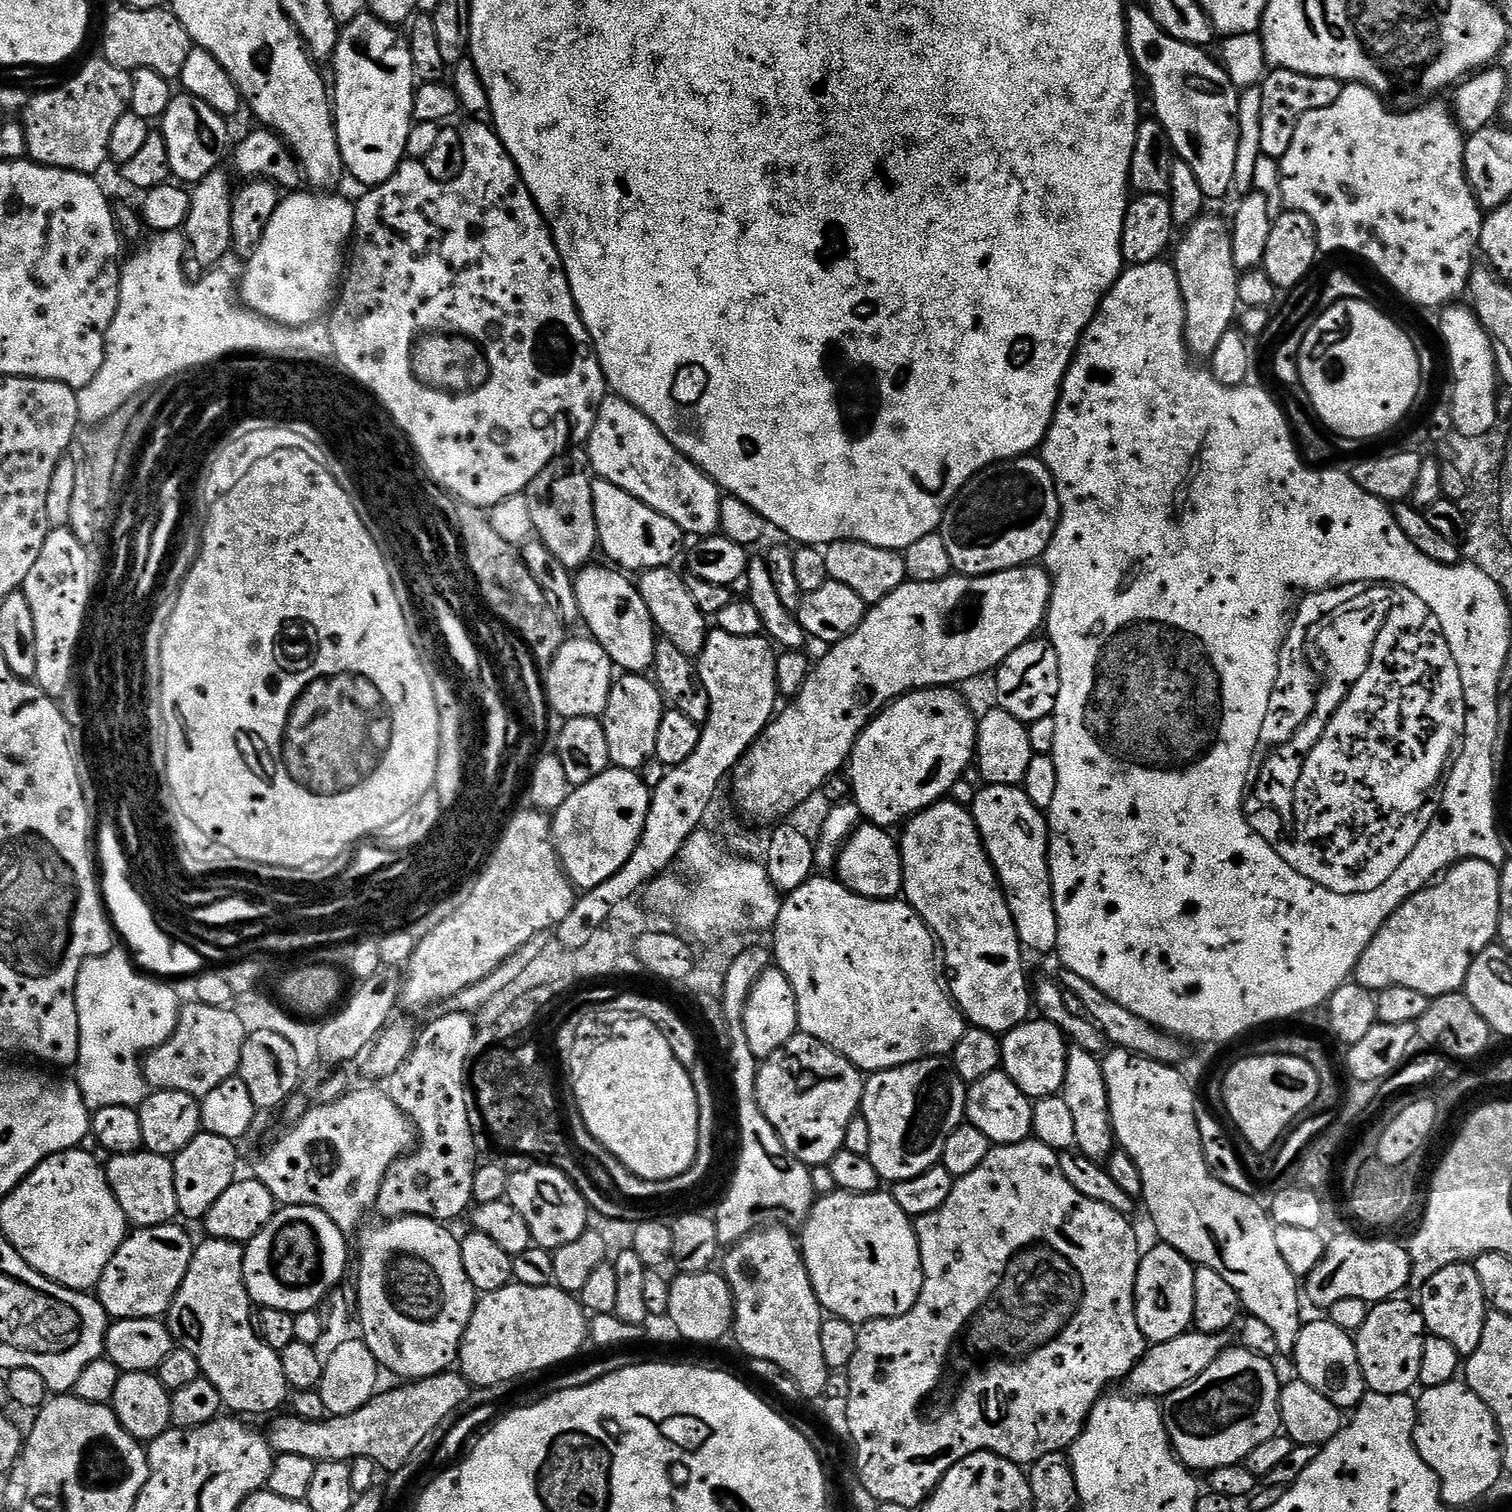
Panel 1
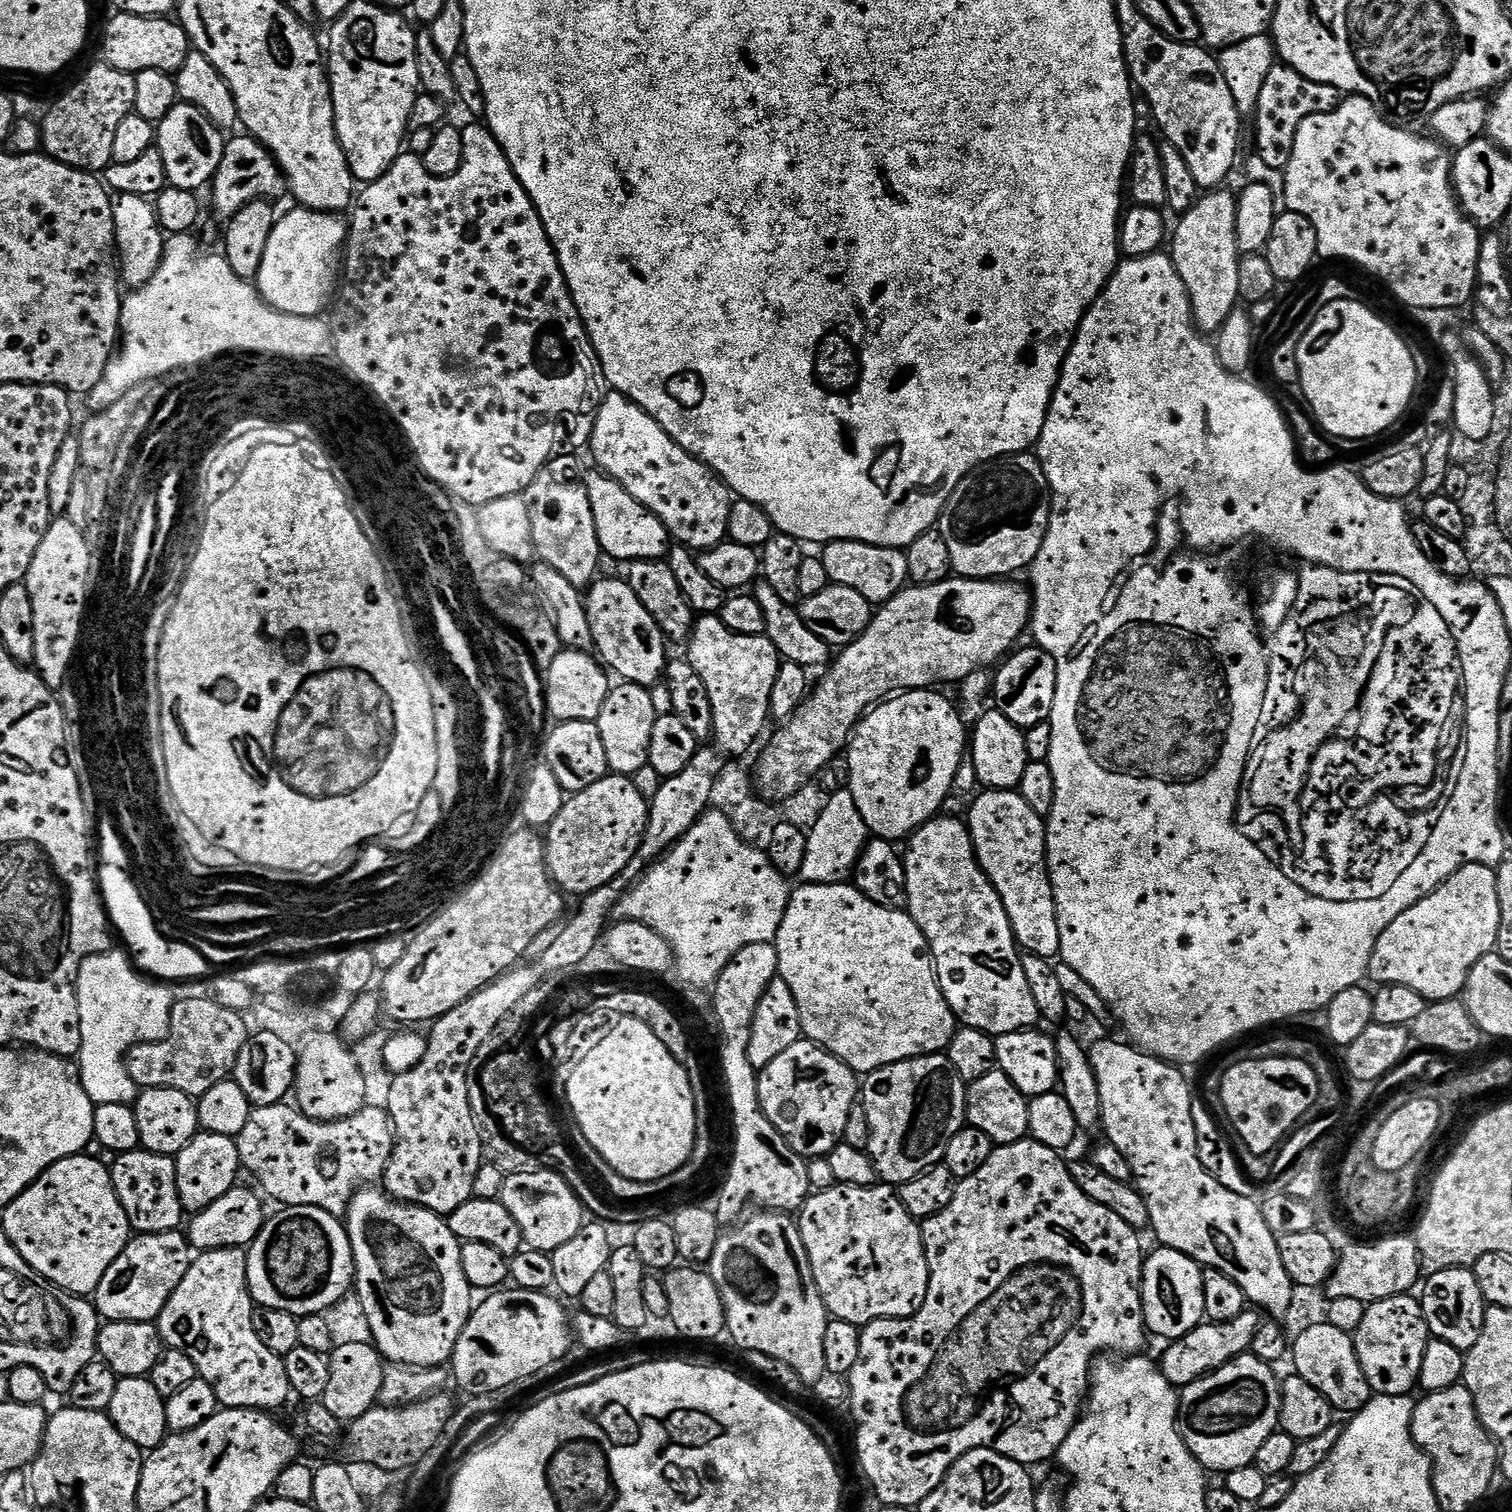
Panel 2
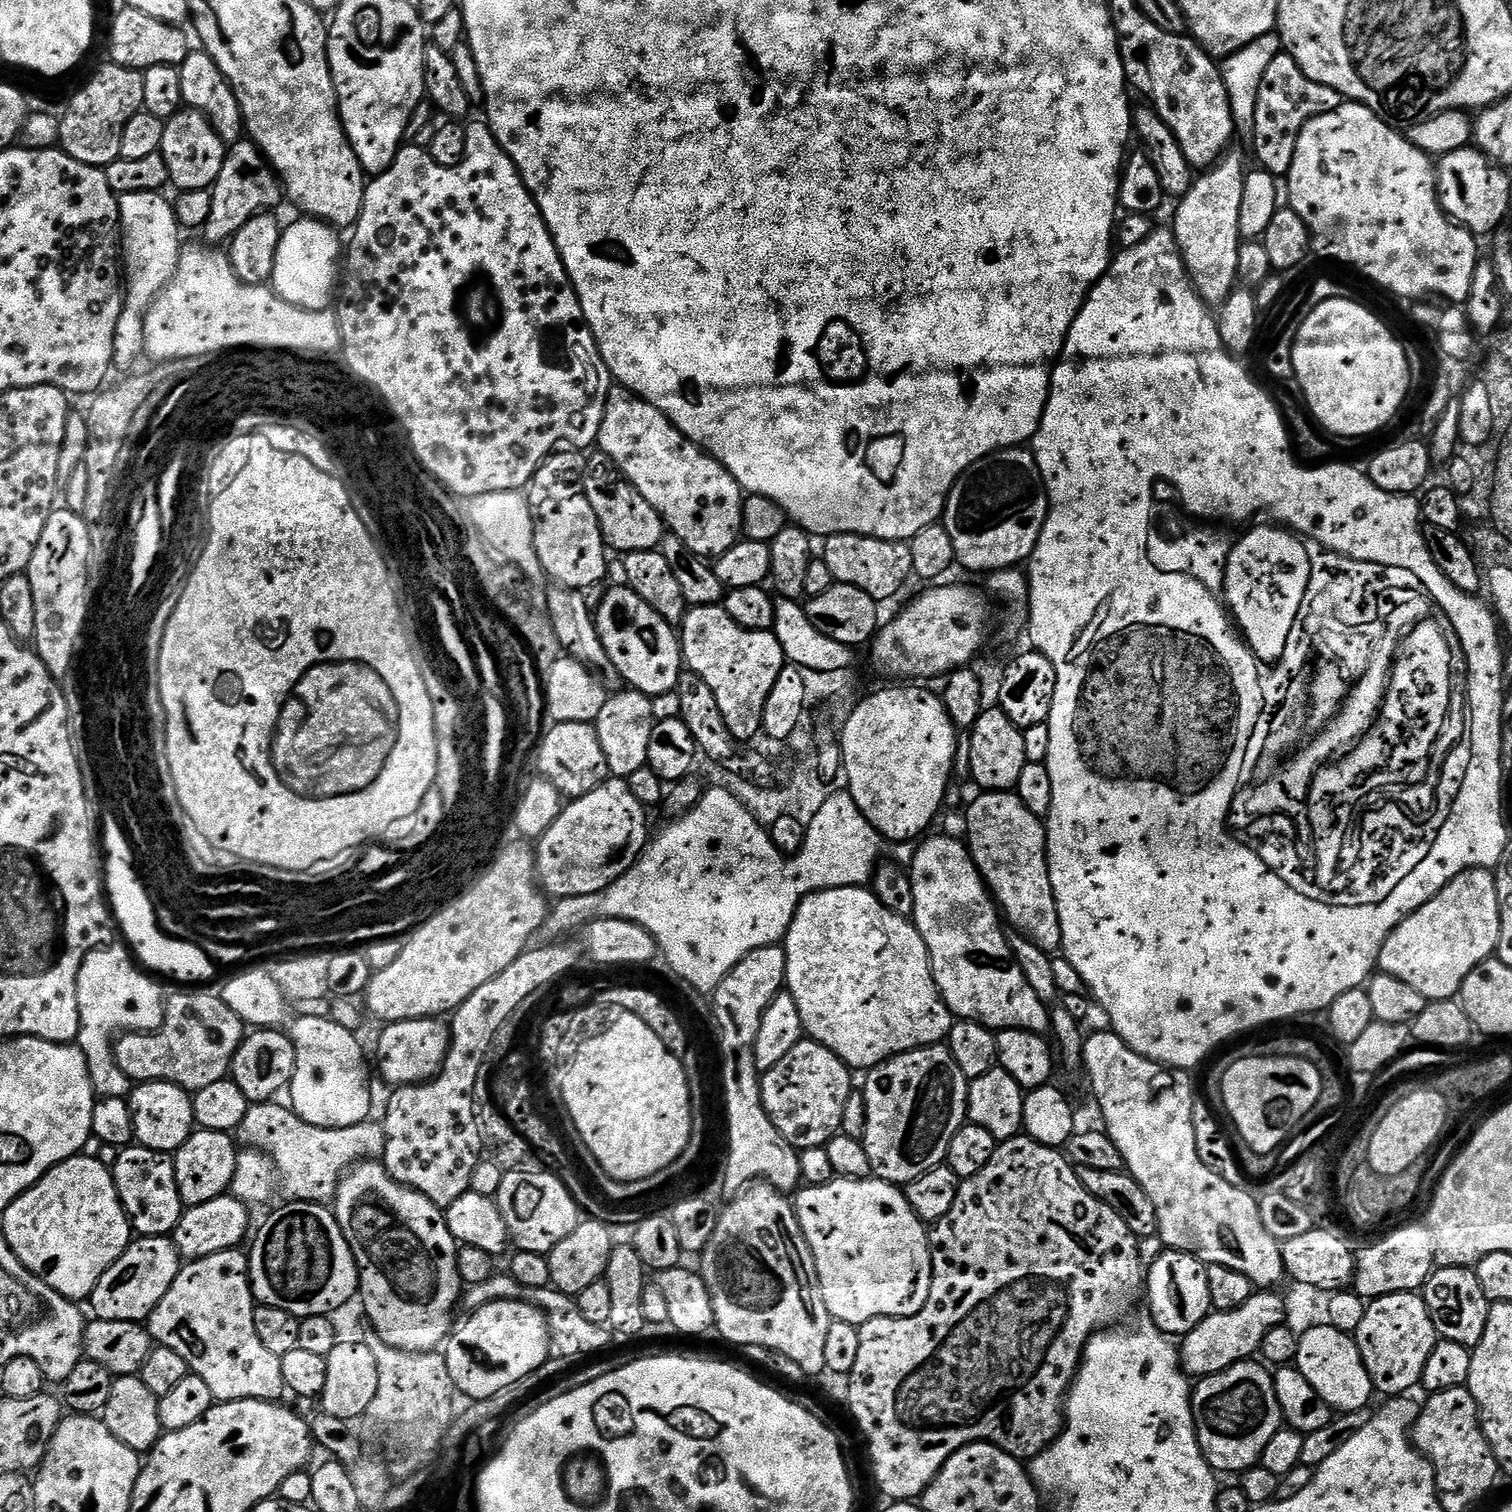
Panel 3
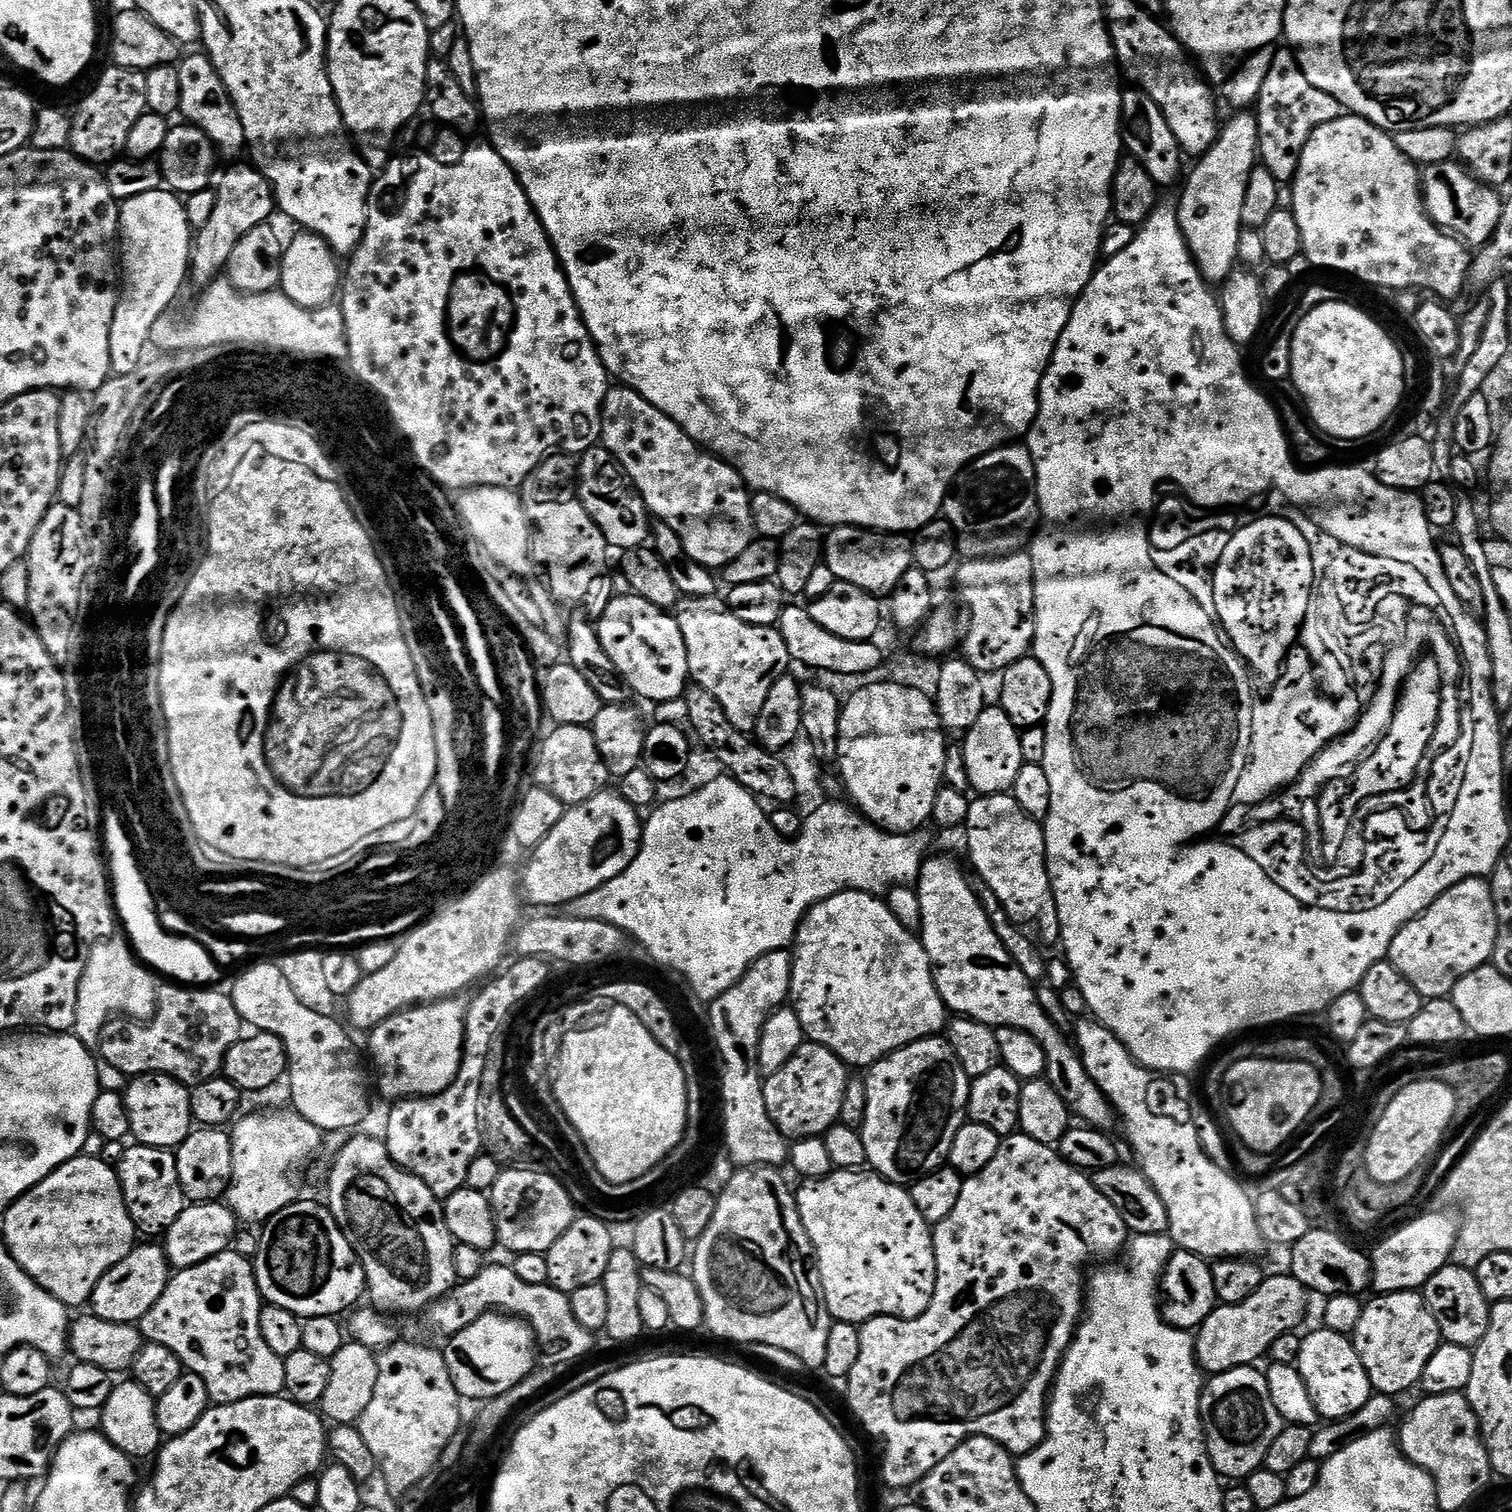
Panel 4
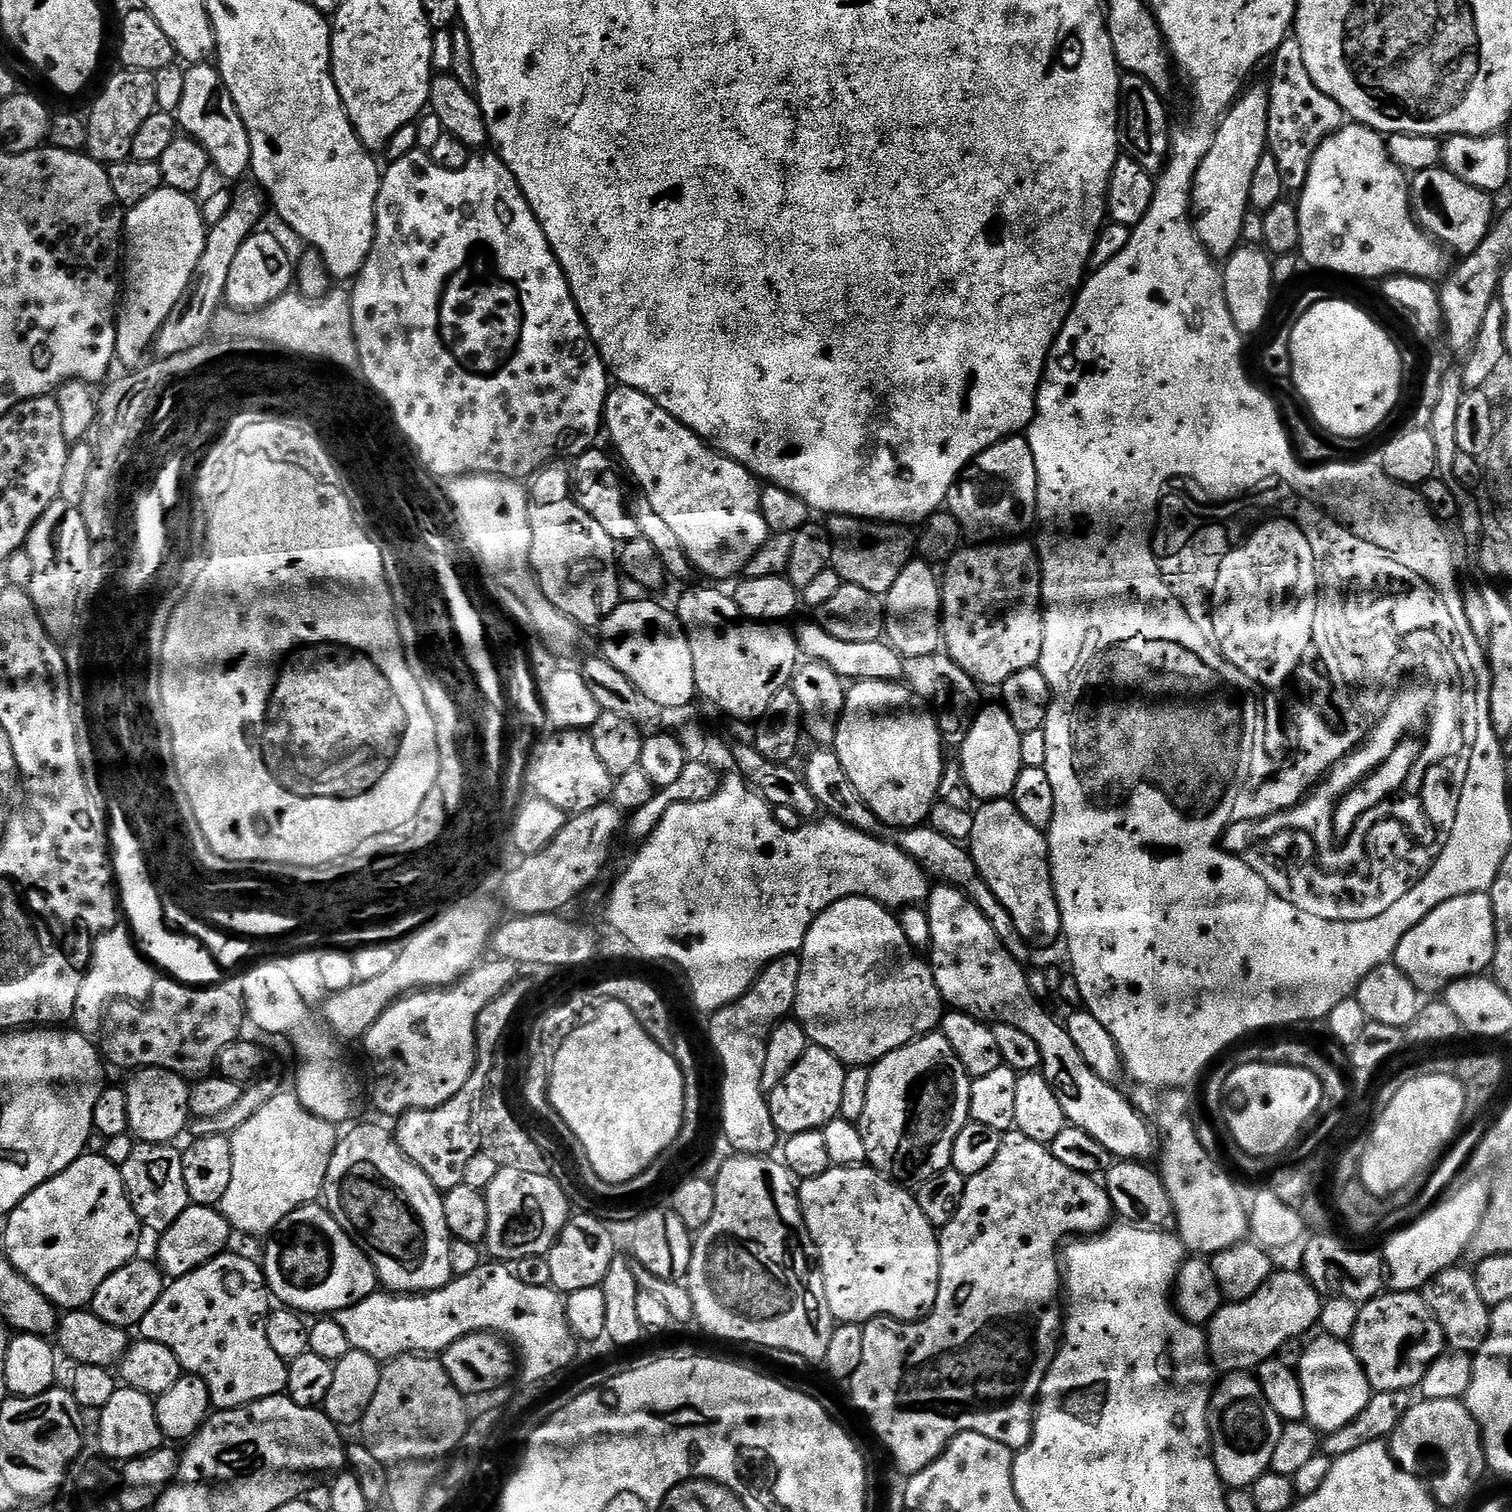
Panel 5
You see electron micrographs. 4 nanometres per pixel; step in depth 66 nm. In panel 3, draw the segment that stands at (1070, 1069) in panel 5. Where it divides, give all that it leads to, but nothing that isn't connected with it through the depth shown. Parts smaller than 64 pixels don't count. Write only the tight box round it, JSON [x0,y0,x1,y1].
[910,836,1050,1033]

